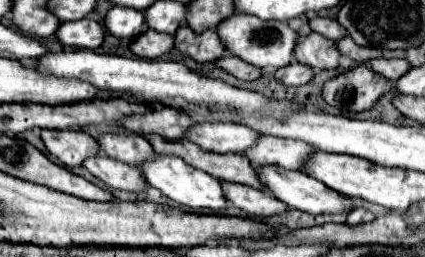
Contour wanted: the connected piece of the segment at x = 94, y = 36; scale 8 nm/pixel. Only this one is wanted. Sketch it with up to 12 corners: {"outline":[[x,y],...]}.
{"outline":[[91,18],[63,22],[55,36],[63,46],[97,48],[105,28]]}

